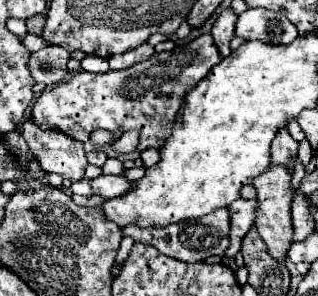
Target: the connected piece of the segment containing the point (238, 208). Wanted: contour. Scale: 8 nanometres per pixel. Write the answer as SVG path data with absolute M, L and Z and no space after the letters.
M236 199L232 205L228 205L230 211L230 247L226 249L226 257L234 257L240 251L240 243L244 235L254 225L254 209L256 201L250 199Z

